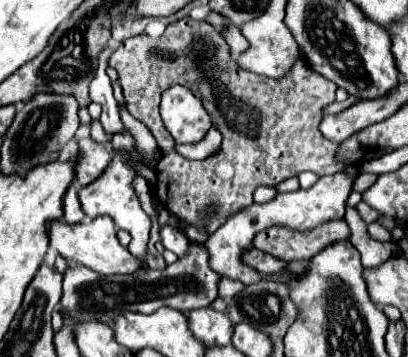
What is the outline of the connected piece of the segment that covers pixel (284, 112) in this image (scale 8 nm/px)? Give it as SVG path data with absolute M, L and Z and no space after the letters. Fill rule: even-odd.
M183 18L169 24L159 38L127 38L111 54L109 66L119 74L127 110L151 130L163 152L157 162L157 196L161 204L173 210L181 220L205 224L209 234L223 224L229 212L239 212L253 204L253 192L261 184L275 186L305 170L323 176L351 166L337 158L339 144L327 140L319 132L321 114L331 102L335 102L337 86L317 74L305 58L295 60L283 78L261 76L237 66L231 58L229 44L211 24ZM175 84L189 88L201 100L213 126L221 132L223 142L215 156L193 162L177 154L173 138L159 116L161 94ZM221 162L233 166L233 178L225 180L215 174L215 168ZM209 204L215 206L215 214L205 216L203 212Z

